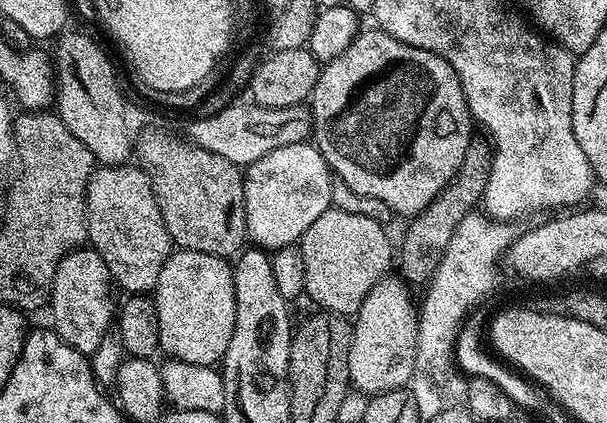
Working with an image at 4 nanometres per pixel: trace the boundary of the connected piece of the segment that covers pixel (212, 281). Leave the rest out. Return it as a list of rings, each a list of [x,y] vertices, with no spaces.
[[[174,250],[160,270],[158,283],[152,289],[151,298],[159,313],[160,350],[166,351],[169,359],[208,367],[220,364],[227,353],[227,345],[231,345],[231,333],[235,333],[233,268],[222,256],[198,251]]]

